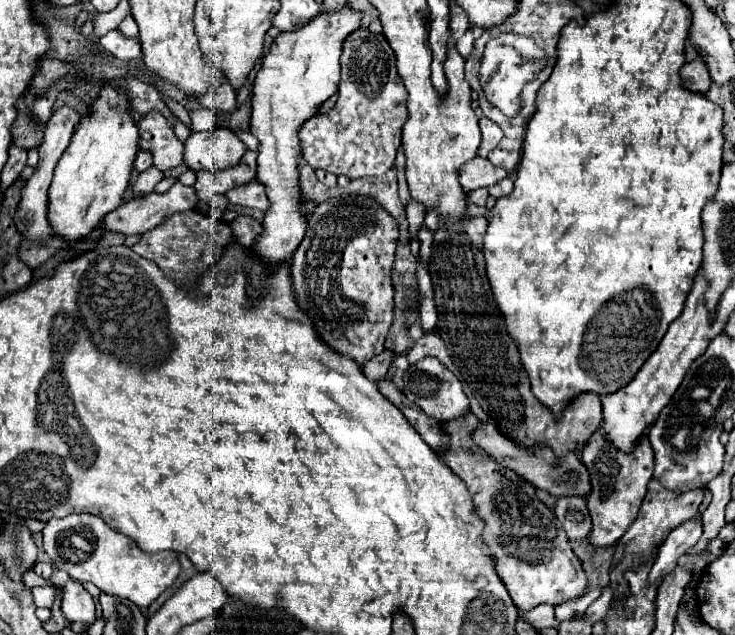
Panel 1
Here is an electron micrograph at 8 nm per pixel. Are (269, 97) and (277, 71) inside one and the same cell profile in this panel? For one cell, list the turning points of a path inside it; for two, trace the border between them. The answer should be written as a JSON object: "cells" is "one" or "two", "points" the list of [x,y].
{"cells":"one","points":[[267,84]]}

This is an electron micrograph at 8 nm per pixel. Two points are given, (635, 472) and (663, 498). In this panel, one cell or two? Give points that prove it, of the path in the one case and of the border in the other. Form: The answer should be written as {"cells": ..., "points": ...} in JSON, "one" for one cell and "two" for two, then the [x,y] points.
{"cells":"two","points":[[617,542],[637,518],[641,503],[647,494],[648,484],[653,478]]}

